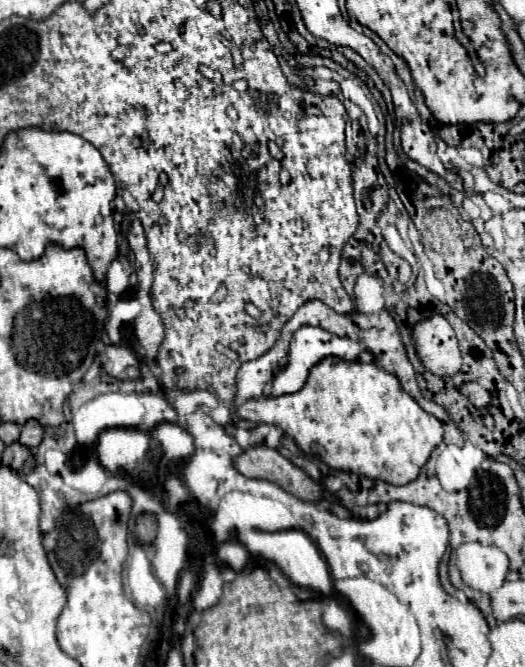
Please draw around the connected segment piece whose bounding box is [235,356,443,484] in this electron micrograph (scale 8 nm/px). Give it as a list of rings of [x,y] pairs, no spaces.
[[[335,356],[323,358],[311,368],[303,390],[279,398],[263,396],[259,400],[247,400],[235,414],[257,424],[281,426],[303,452],[317,454],[333,470],[355,472],[389,484],[409,484],[415,480],[433,448],[443,440],[443,424],[433,414],[427,414],[405,390],[401,390],[401,382],[395,374],[385,372],[377,364],[347,362]]]

